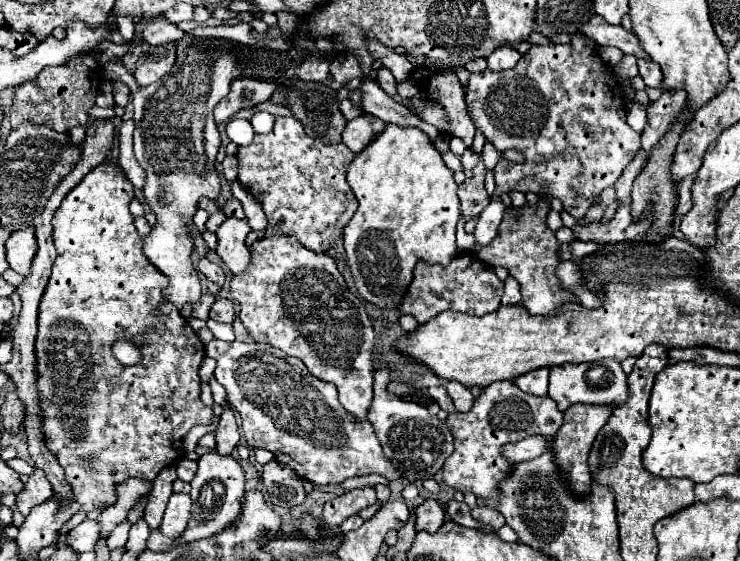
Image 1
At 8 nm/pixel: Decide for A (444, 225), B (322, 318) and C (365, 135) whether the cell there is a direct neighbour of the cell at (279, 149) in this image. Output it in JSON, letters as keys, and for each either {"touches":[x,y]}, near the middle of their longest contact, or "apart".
{"A":{"touches":[352,193]},"B":{"touches":[299,241]},"C":{"touches":[348,148]}}

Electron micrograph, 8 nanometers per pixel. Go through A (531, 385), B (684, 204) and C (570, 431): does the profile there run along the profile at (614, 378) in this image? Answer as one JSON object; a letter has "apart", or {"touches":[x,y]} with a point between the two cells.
{"A":{"touches":[547,381]},"B":"apart","C":{"touches":[588,403]}}

